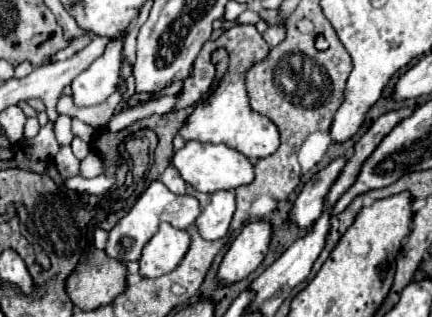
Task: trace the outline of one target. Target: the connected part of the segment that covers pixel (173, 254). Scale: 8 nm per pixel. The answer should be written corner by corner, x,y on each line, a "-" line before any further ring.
163,223
159,227
159,233
143,249
143,257
139,259
139,273
149,279
171,273
189,251
189,245
191,235
187,231

